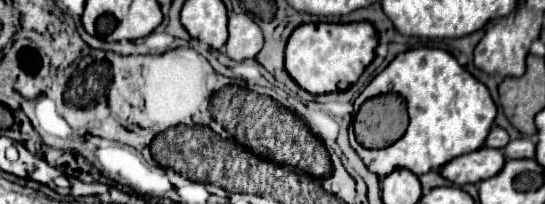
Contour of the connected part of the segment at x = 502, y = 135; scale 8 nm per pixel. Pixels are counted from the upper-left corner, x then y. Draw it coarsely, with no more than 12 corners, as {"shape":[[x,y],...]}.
{"shape":[[493,127],[487,147],[503,149],[509,143],[509,133],[501,127]]}

